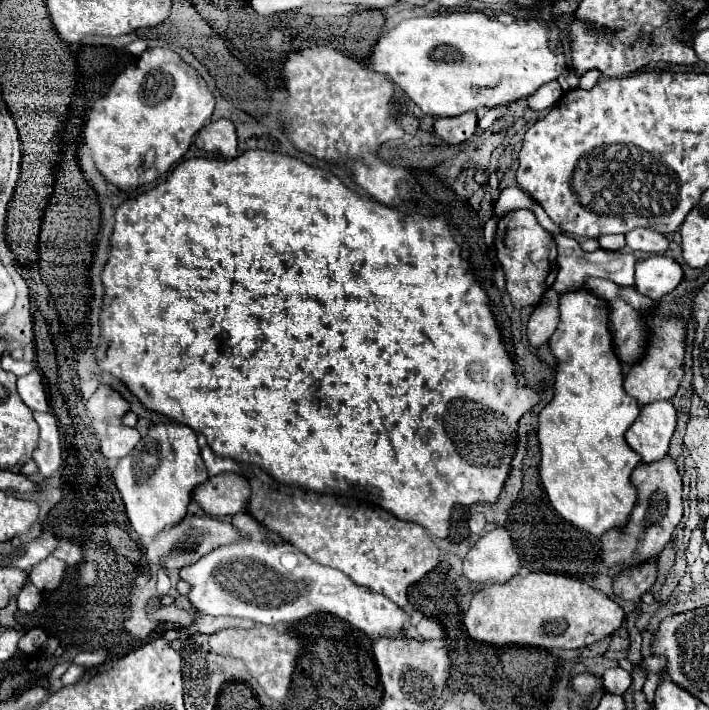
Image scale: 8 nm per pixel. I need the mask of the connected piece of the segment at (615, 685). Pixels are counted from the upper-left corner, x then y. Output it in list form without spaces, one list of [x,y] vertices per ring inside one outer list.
[[[615,667],[615,669],[605,671],[603,673],[603,681],[605,681],[607,693],[625,693],[631,687],[631,683],[633,683],[631,673],[627,673],[621,667]]]

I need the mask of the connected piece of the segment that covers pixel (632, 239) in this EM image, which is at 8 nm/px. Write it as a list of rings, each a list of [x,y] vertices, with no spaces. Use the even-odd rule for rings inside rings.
[[[637,227],[637,229],[629,231],[625,235],[625,239],[633,251],[643,251],[649,255],[663,255],[669,249],[669,239],[665,239],[659,233],[653,233],[653,229]]]

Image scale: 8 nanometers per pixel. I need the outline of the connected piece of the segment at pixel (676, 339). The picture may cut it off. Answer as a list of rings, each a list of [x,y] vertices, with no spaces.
[[[649,313],[645,321],[655,325],[657,337],[649,345],[647,353],[639,363],[635,363],[625,375],[625,391],[639,401],[639,405],[649,405],[655,401],[667,401],[675,395],[683,377],[683,353],[685,353],[685,327],[677,319],[661,321],[657,313]]]

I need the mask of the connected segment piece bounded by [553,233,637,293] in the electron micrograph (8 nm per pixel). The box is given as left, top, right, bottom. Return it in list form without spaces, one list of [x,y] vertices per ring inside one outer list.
[[[559,233],[555,235],[555,243],[557,243],[557,249],[559,249],[559,259],[557,259],[557,265],[559,265],[559,273],[557,273],[557,279],[553,283],[553,291],[557,293],[569,293],[569,291],[579,291],[585,287],[585,279],[589,277],[601,277],[601,279],[611,279],[615,281],[617,285],[633,285],[633,267],[635,267],[635,257],[627,251],[605,251],[605,249],[597,249],[593,253],[587,253],[581,249],[579,241],[565,235],[565,233]]]

